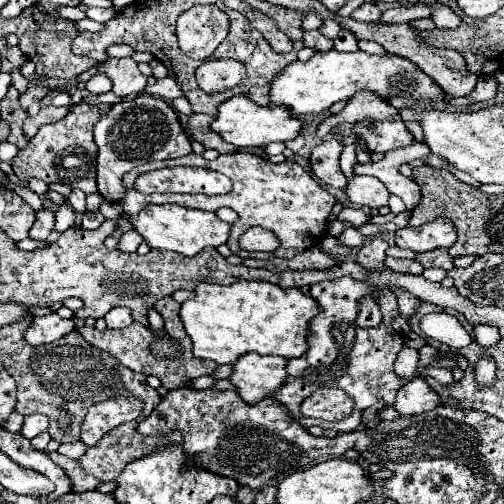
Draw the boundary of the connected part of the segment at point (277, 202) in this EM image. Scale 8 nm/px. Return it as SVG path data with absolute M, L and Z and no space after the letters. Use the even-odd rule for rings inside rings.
M235 152L235 154L225 154L219 156L217 160L209 162L203 156L197 154L189 154L177 160L167 160L167 162L149 162L143 166L133 168L131 172L127 172L123 176L123 184L127 188L125 198L119 202L121 208L127 214L137 214L139 210L147 208L147 204L179 204L179 206L187 206L187 208L199 208L199 210L209 210L215 212L223 206L235 210L239 214L239 222L233 224L231 228L231 236L227 240L227 246L231 248L231 252L235 256L241 258L261 258L261 260L269 260L273 256L279 258L293 258L295 254L317 246L329 232L329 214L335 206L335 196L329 194L327 190L323 190L313 178L311 174L307 174L297 162L281 162L281 164L273 164L261 156L249 154L249 152ZM167 166L201 166L201 168L209 168L209 170L217 170L223 172L227 178L233 180L233 190L229 194L223 194L223 198L217 196L207 196L207 194L141 194L133 188L135 180L139 174L147 172L147 170L157 170L157 168L167 168ZM251 226L261 226L267 228L271 232L277 234L277 238L281 240L281 246L275 254L269 252L247 252L239 246L239 238L241 234L245 234Z

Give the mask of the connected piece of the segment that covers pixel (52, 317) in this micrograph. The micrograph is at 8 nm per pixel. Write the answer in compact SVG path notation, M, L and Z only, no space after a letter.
M53 312L49 316L37 316L25 330L23 338L29 346L43 346L43 344L59 340L61 336L69 334L71 330L75 330L75 322L63 320L57 312Z

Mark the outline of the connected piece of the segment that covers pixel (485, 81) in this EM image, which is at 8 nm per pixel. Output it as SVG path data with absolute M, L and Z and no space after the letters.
M479 76L478 83L469 96L460 98L451 98L449 104L458 109L463 106L471 105L474 102L486 101L493 98L498 90L496 79L488 76Z

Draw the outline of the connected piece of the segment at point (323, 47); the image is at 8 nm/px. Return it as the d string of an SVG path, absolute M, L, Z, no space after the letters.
M319 30L305 32L305 34L303 34L303 40L305 40L305 46L307 46L307 48L313 48L315 52L327 52L327 50L333 50L333 40L325 38Z

